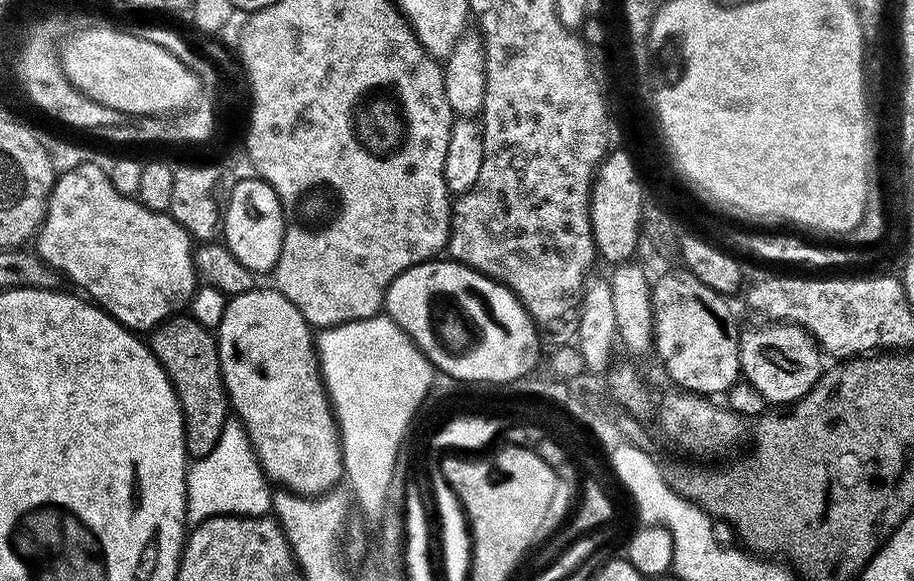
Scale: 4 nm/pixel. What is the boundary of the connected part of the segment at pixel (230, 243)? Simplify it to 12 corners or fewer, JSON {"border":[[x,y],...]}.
{"border":[[237,179],[223,243],[251,272],[271,273],[285,205],[265,180]]}

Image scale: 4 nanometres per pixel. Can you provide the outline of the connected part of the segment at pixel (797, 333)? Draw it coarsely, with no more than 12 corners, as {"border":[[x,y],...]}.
{"border":[[797,324],[741,331],[743,379],[772,406],[793,404],[825,370]]}

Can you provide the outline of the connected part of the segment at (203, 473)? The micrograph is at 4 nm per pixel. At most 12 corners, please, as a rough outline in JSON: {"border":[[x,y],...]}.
{"border":[[239,420],[188,467],[187,523],[267,516],[273,489]]}

